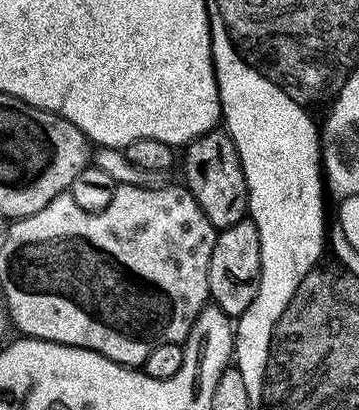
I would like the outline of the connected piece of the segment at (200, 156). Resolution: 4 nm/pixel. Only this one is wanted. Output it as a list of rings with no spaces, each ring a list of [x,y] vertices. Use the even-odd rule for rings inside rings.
[[[226,129],[210,130],[188,142],[181,154],[181,166],[182,162],[183,174],[187,177],[186,189],[190,190],[197,204],[201,204],[205,216],[209,216],[209,224],[213,224],[216,231],[233,228],[233,224],[248,217],[245,172],[241,156]]]

